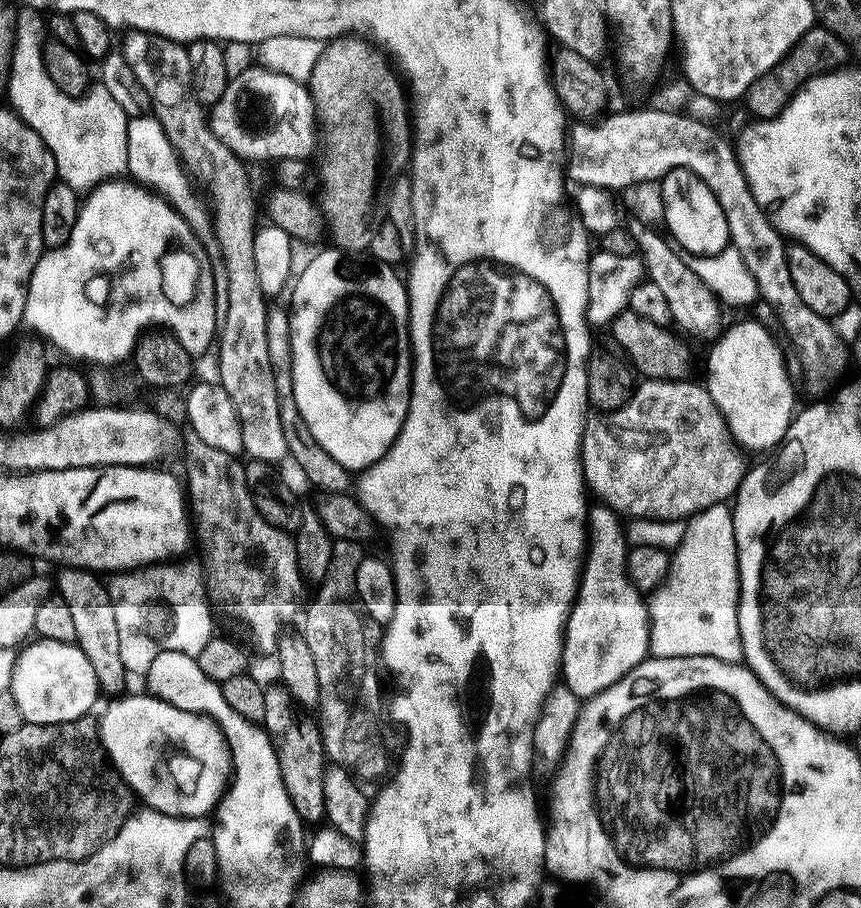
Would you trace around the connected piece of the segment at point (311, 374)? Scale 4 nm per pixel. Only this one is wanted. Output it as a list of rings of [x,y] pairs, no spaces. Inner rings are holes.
[[[331,250],[332,252],[320,252],[308,265],[304,268],[304,273],[300,277],[297,275],[294,280],[294,287],[291,289],[292,292],[292,304],[291,308],[291,318],[292,318],[292,373],[294,374],[294,402],[298,402],[298,410],[302,414],[302,418],[306,422],[306,426],[310,426],[310,434],[314,434],[314,438],[318,442],[318,446],[322,446],[322,450],[326,450],[326,454],[330,454],[330,458],[334,458],[343,468],[349,470],[363,470],[369,468],[376,461],[382,459],[387,453],[388,448],[396,440],[396,435],[400,432],[401,426],[404,424],[404,419],[408,413],[408,403],[412,397],[412,345],[410,343],[410,337],[408,335],[408,289],[406,287],[405,281],[396,273],[397,269],[392,266],[371,266],[372,268],[367,268],[364,264],[351,264],[348,259],[345,258],[339,251]]]

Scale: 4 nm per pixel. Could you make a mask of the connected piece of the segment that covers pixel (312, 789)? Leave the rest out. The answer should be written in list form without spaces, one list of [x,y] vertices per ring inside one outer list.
[[[265,687],[264,697],[266,698],[266,718],[262,727],[272,739],[286,794],[294,810],[300,815],[301,821],[309,825],[312,823],[312,826],[319,825],[325,819],[322,782],[326,767],[324,740],[320,736],[320,725],[313,717],[311,720],[310,717],[303,716],[303,714],[308,714],[301,711],[295,697],[287,687]]]

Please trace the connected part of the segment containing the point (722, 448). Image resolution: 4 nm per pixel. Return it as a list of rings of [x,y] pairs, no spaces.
[[[649,380],[635,385],[631,398],[618,410],[607,414],[592,414],[585,419],[584,435],[580,442],[580,459],[584,469],[585,485],[597,496],[601,505],[607,506],[613,512],[624,518],[639,518],[642,520],[684,520],[691,518],[696,513],[706,510],[715,504],[722,504],[731,501],[735,497],[736,489],[744,480],[746,463],[744,464],[745,453],[741,445],[732,436],[731,429],[728,428],[724,415],[718,410],[718,406],[710,398],[707,387],[703,383],[692,384],[693,382],[677,382],[674,380]]]

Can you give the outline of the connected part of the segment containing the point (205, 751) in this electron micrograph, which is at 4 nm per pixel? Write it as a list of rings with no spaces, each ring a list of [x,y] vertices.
[[[143,694],[144,696],[128,696],[121,695],[112,702],[112,706],[105,712],[104,717],[99,717],[100,725],[100,742],[104,746],[105,752],[108,754],[109,760],[112,761],[112,767],[119,772],[120,776],[132,789],[137,797],[144,799],[143,803],[147,807],[152,808],[156,812],[161,812],[167,816],[179,816],[181,818],[204,818],[219,805],[229,783],[230,777],[233,775],[232,767],[232,751],[228,749],[228,742],[224,739],[224,731],[216,725],[215,720],[210,716],[201,716],[199,712],[187,712],[186,710],[178,710],[174,706],[170,706],[165,700],[157,700],[151,694]]]

